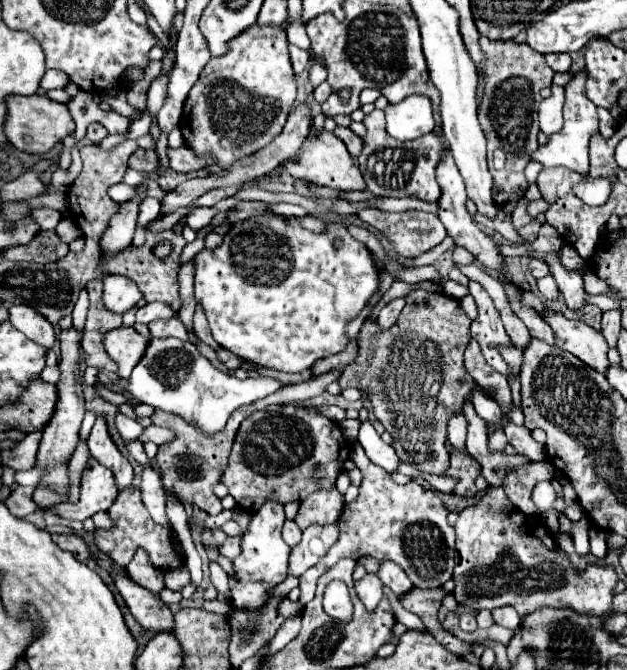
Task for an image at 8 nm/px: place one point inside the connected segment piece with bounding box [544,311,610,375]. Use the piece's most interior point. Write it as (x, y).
(576, 337)

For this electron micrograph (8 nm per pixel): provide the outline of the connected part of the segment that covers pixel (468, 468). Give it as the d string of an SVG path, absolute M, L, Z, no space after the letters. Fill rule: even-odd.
M452 451L450 455L450 467L446 471L448 477L458 479L456 487L454 487L454 495L462 495L462 497L476 497L478 489L474 485L476 477L480 475L480 465L476 461L472 461L470 457L462 455L460 451Z

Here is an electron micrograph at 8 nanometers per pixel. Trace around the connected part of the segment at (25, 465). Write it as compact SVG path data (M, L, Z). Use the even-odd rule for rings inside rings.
M42 431L30 433L22 441L18 441L12 449L4 449L2 451L2 465L12 467L14 471L32 469L32 465L36 461L36 451L38 451L40 437L42 437Z

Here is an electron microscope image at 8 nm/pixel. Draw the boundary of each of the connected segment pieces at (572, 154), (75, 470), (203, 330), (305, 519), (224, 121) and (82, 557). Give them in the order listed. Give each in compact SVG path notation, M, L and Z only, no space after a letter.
M580 71L574 75L574 79L568 83L566 91L566 103L564 103L564 127L562 131L550 135L548 145L538 147L538 151L534 151L532 161L540 161L544 167L568 167L576 173L588 173L588 143L590 137L594 133L598 133L598 113L594 103L590 103L590 99L586 97L586 73Z
M82 439L72 455L72 461L70 461L70 491L74 495L78 495L80 491L80 479L82 479L82 471L86 469L90 461L90 451L86 447L86 439Z
M200 303L196 305L196 331L194 333L198 335L198 339L202 343L210 345L212 349L220 349L220 345L214 341L214 337L210 333L210 327L208 327L208 321L206 315L204 315L204 311L202 311L202 307L200 307Z
M336 487L330 491L318 489L300 503L300 511L294 517L294 523L298 523L300 529L306 529L312 523L336 523L342 513L342 507L344 495Z
M250 27L242 35L230 41L230 51L218 59L210 59L196 85L184 103L184 115L180 117L180 131L184 141L198 155L214 155L222 169L228 169L240 157L252 155L270 145L274 137L282 133L290 107L296 99L296 79L288 57L286 33L280 27Z
M52 535L52 541L60 547L60 549L64 549L64 551L70 551L78 561L86 561L86 559L90 559L92 555L90 555L90 551L88 551L88 547L86 547L86 543L80 539L80 537L76 537L76 535Z

